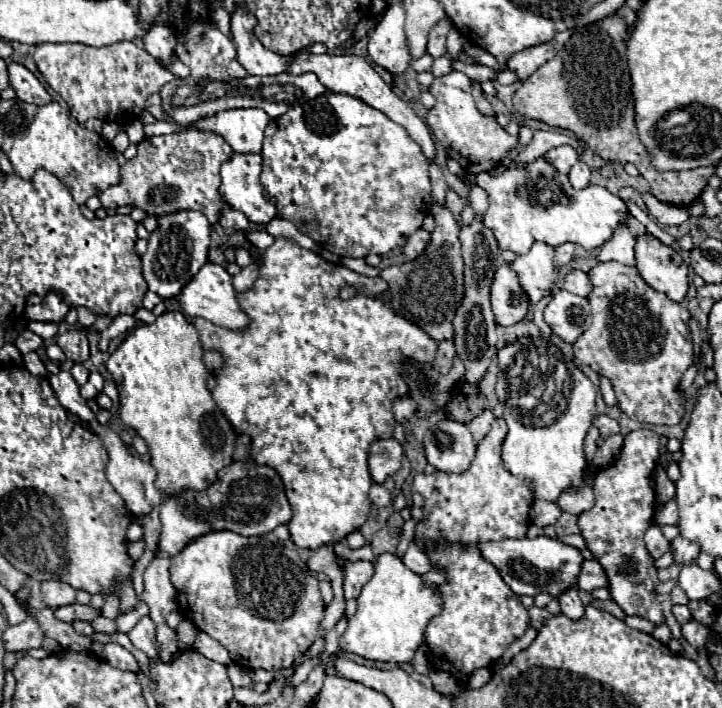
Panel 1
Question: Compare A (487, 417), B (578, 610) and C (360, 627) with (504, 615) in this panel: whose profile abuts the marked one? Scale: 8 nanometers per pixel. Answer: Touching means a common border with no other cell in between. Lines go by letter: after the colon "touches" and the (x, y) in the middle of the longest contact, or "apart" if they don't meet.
A: touches (488, 431)
B: apart
C: touches (433, 615)

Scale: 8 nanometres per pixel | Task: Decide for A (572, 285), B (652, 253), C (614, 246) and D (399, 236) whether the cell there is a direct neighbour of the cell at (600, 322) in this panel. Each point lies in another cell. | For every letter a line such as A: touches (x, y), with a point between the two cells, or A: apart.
A: touches (590, 283)
B: touches (657, 289)
C: touches (617, 261)
D: apart

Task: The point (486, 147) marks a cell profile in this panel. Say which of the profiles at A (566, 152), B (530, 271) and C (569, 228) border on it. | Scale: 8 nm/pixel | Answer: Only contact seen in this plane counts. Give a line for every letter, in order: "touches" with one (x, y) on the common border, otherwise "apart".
A: apart
B: apart
C: touches (484, 171)

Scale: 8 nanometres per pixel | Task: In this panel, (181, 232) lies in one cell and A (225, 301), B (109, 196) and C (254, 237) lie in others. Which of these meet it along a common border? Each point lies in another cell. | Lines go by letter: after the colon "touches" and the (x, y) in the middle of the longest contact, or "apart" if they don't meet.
A: touches (190, 280)
B: touches (188, 210)
C: apart

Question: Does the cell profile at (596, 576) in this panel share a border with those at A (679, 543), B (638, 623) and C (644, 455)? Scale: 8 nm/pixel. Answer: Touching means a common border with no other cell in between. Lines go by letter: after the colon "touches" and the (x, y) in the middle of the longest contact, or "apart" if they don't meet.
A: apart
B: apart
C: touches (604, 571)

